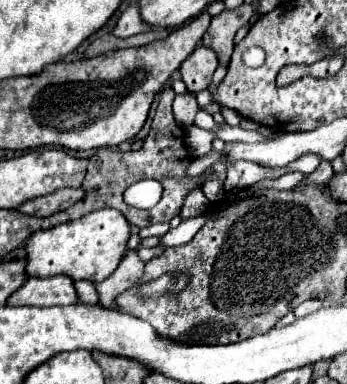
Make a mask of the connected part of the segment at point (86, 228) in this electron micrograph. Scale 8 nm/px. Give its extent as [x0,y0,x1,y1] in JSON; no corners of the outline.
[26,208,130,282]

